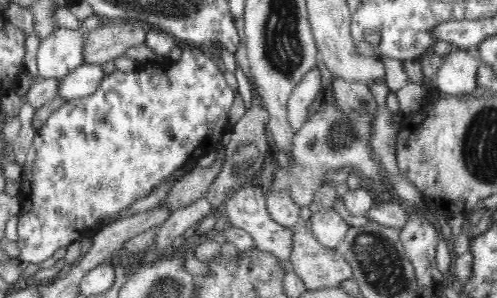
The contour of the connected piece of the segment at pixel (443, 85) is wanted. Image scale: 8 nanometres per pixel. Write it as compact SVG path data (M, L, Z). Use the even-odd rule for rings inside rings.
M454 48L443 58L435 74L436 86L446 95L468 94L477 87L480 64L473 52Z

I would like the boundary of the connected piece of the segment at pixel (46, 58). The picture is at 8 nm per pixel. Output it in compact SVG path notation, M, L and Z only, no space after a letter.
M58 27L45 38L37 54L38 72L42 79L62 79L85 64L83 32Z

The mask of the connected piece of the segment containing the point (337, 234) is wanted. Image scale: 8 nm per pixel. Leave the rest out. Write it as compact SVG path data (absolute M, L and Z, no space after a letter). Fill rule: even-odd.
M322 209L311 216L308 225L316 240L328 249L336 249L349 228L335 210Z

